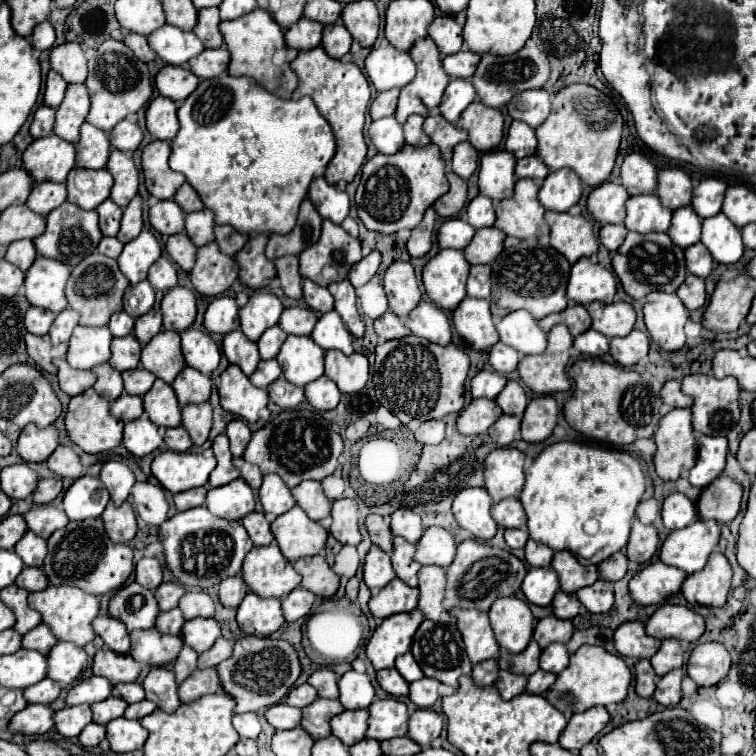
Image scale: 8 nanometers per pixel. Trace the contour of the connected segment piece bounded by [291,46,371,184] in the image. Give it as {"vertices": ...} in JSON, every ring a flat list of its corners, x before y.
{"vertices":[[321,46,299,52,297,58,291,62,291,68,295,70,295,74,299,78,299,86,293,92,293,98,295,100,303,98,303,96,313,98,319,114,329,122,329,126,335,134,337,148,335,148,335,156,331,158,325,174,323,174,325,180,329,184,337,184,339,180,351,182,355,178,357,170,363,166,365,156,367,156,367,144,363,138,365,110,367,110,367,104,371,98,367,78,361,74,361,70,353,62,335,60,335,58,327,56,327,52]]}

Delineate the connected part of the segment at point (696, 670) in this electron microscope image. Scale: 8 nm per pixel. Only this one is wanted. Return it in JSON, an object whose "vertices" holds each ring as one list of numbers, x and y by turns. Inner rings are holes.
{"vertices":[[705,642,697,644,691,652,687,662,687,674,695,680,697,686,715,686,719,684,729,672,731,660,725,646,719,642]]}

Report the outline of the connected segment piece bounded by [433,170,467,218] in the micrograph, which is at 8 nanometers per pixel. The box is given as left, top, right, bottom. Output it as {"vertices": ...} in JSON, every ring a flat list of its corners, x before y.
{"vertices":[[451,170,445,172,447,180,449,180,449,190,437,198,433,202,433,208,439,216,443,218,453,218,459,214,459,210,465,206,465,200,467,200,467,182,461,180,457,174,453,174]]}

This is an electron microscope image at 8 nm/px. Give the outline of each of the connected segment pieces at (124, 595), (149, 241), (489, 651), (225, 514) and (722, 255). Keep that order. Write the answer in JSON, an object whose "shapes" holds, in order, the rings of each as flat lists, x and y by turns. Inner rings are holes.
{"shapes":[[[133,582,117,590,117,594,109,600,109,614,121,620,129,632,147,630,155,626,159,606,151,590]],[[143,230,135,240,127,242,121,256,117,258,121,272,131,284,137,284,147,278,149,266,161,256,161,246,157,238,149,232]],[[453,608,451,616,457,618,457,628,463,636,465,652,471,664,479,664,489,658,493,660,499,658,499,644,495,642,495,636,485,612]],[[237,478,231,484,209,488,205,506,211,514,221,516,225,520,241,520,245,514,253,512,255,496,245,480]],[[721,212,703,220,701,242,719,264,735,264,743,256,743,242,739,228]]]}

